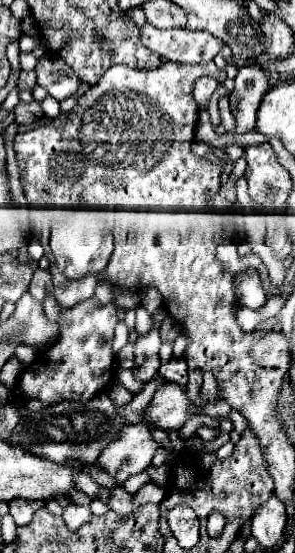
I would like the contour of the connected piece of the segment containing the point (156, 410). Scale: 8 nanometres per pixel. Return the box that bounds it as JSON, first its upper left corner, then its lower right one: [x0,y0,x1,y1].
[142,382,196,430]

